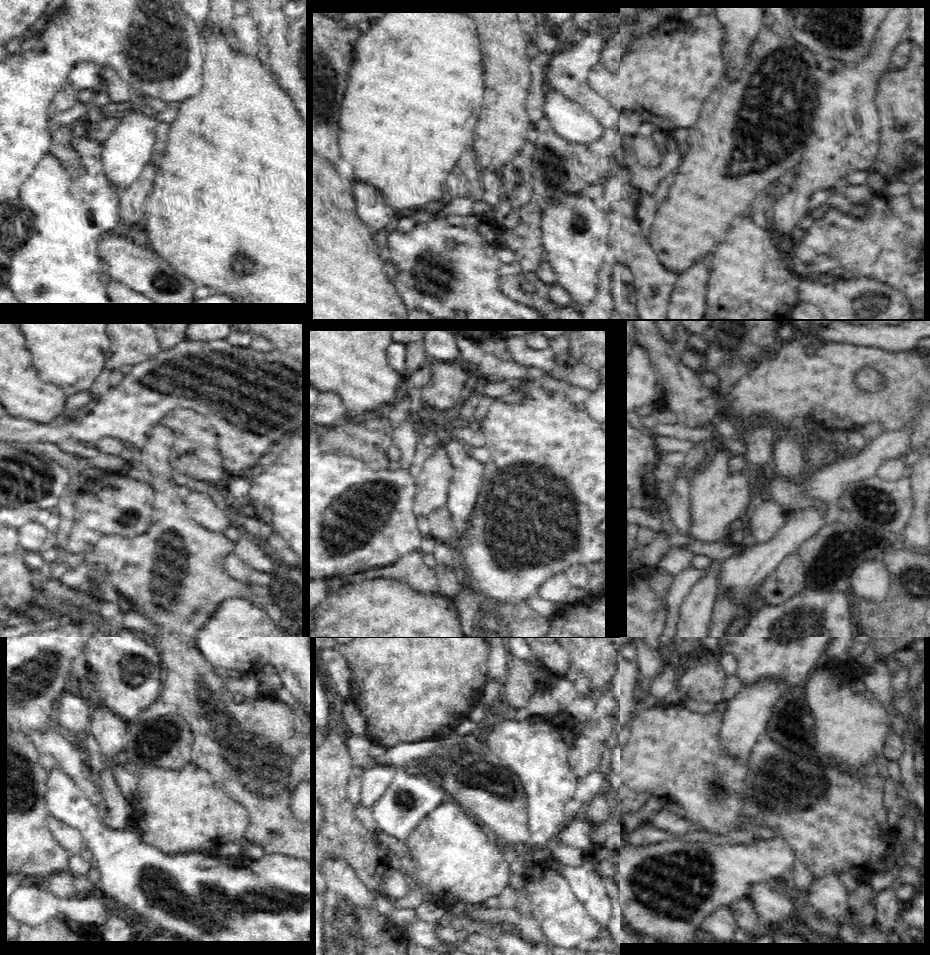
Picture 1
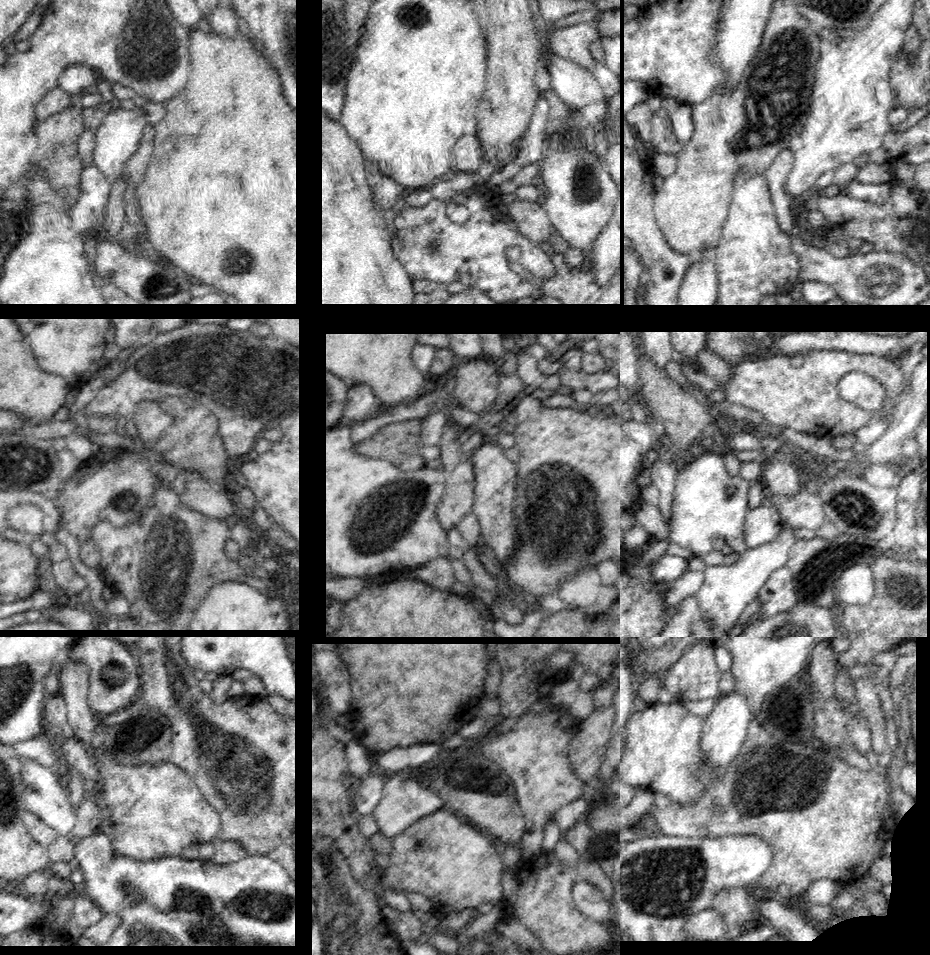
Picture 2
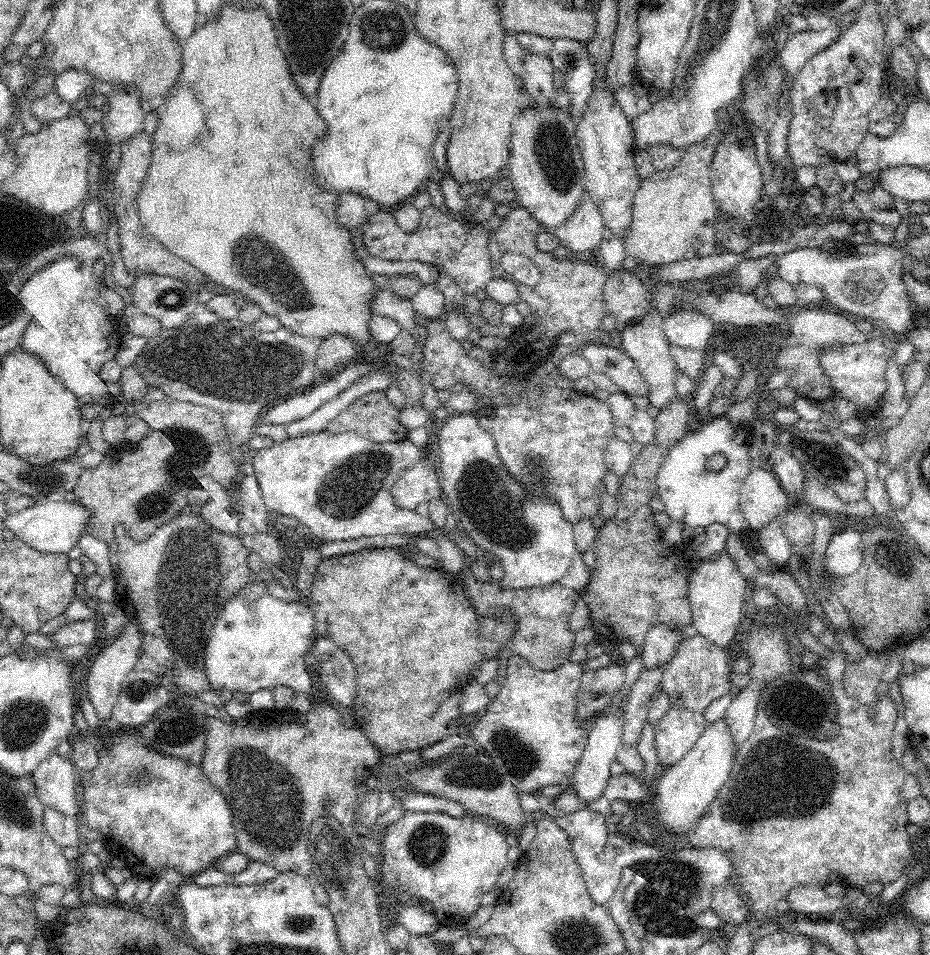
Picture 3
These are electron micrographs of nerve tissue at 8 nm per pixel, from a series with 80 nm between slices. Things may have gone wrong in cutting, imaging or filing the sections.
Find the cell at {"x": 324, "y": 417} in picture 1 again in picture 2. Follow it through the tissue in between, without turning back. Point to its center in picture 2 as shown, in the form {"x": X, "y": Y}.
{"x": 361, "y": 404}

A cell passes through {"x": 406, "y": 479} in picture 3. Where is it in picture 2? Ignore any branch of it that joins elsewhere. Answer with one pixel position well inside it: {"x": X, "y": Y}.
{"x": 459, "y": 498}

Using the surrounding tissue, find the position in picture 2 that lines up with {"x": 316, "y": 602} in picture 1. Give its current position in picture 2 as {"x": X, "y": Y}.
{"x": 348, "y": 606}

